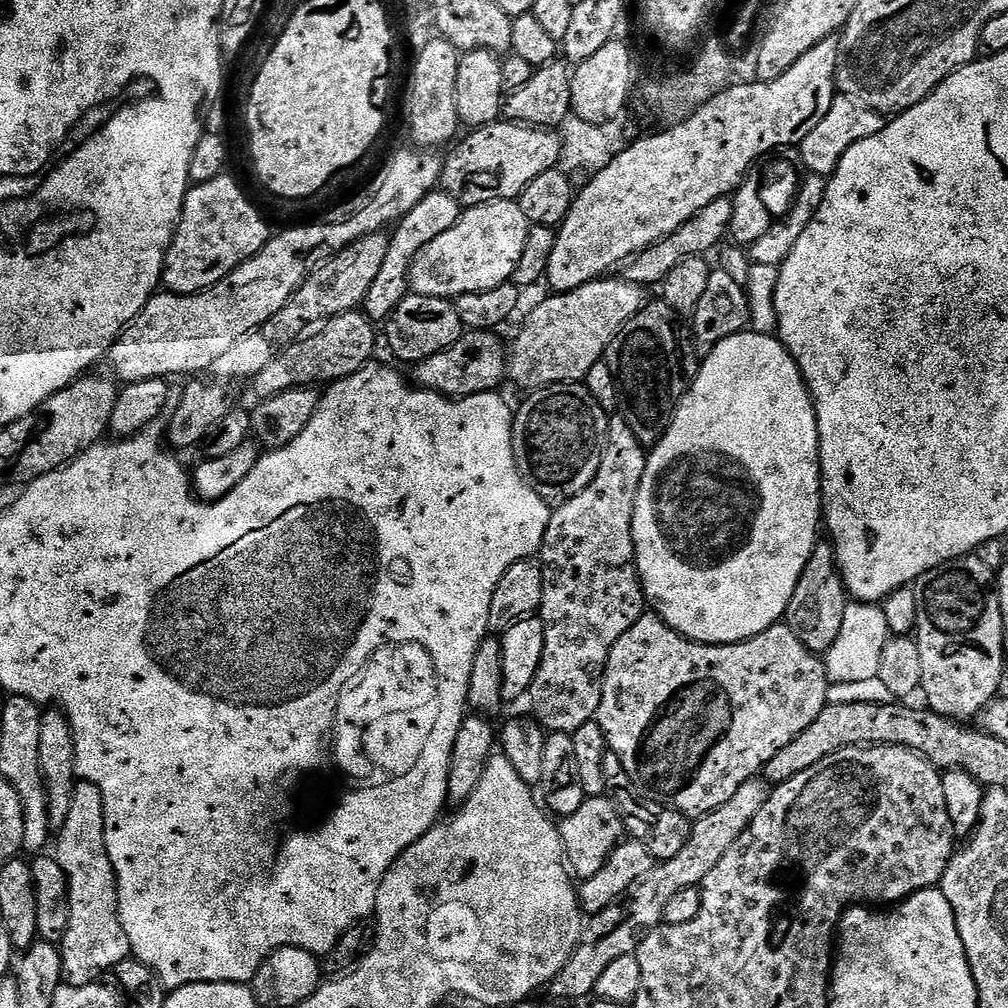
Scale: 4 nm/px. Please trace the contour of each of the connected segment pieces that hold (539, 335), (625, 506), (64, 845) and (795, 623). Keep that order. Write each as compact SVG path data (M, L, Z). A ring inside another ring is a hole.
M601 278L591 280L581 288L575 288L569 292L559 294L548 294L548 297L529 314L516 336L516 341L510 344L510 359L506 368L510 373L510 380L522 387L524 390L535 390L545 388L551 384L570 384L583 381L590 374L590 366L605 359L613 338L618 330L634 314L644 309L646 303L645 289L627 278L612 280L613 278Z
M613 415L608 422L608 441L606 442L606 450L602 454L602 466L598 466L598 474L594 474L594 478L590 482L590 486L586 486L586 490L582 490L574 498L563 501L553 511L548 523L548 529L538 553L540 564L544 567L544 600L540 603L538 613L540 621L544 623L544 649L542 650L542 662L538 666L538 674L534 674L534 682L528 691L527 699L532 700L533 713L531 712L531 715L536 723L549 733L574 733L578 730L578 726L586 726L586 722L590 722L595 717L602 698L600 681L604 678L604 667L610 658L610 650L614 646L614 642L618 642L618 638L622 638L622 634L626 634L626 630L630 630L630 626L634 626L634 622L638 622L638 618L645 615L646 601L644 587L640 585L640 575L636 565L636 547L634 546L632 523L634 522L634 498L638 498L638 486L642 486L642 474L646 474L647 461L648 452L645 445L638 442L634 430L630 430L630 426L624 421L623 415Z
M77 779L74 798L66 822L54 840L56 861L68 879L68 913L70 926L62 941L62 970L64 984L86 986L107 977L118 962L129 959L132 947L122 930L118 914L118 890L114 866L106 850L106 814L102 790L94 782Z
M818 542L810 554L810 562L806 562L806 570L802 570L802 578L798 578L798 586L794 586L794 598L790 598L786 623L794 634L798 634L798 642L802 642L802 646L817 654L826 654L842 631L842 618L846 618L849 603L840 567L836 565L835 548L831 543Z

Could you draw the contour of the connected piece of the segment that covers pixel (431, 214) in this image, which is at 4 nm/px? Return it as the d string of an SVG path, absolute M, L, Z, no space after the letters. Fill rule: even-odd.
M437 190L431 192L426 198L422 198L422 202L418 202L418 206L414 206L414 210L410 210L410 214L406 214L406 218L402 218L399 224L391 229L388 236L388 253L382 262L382 267L378 269L378 274L362 305L369 320L387 321L393 310L404 301L405 296L410 292L412 259L426 245L434 242L434 238L438 238L438 234L446 234L446 230L450 230L450 226L454 226L458 222L461 211L462 205L459 200L455 200L449 192Z

